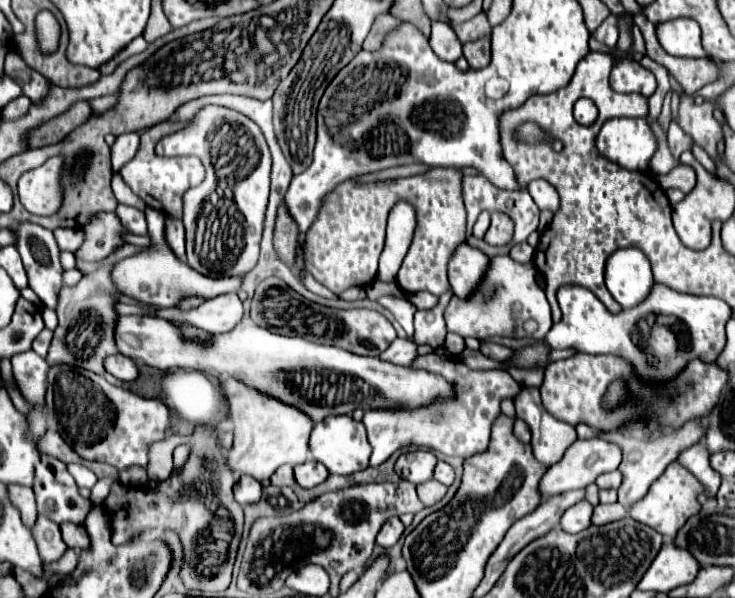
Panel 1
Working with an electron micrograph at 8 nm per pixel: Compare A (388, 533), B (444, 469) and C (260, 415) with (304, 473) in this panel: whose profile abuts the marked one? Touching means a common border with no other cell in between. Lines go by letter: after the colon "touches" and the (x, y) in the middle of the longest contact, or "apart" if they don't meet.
A: apart
B: apart
C: touches (302, 463)

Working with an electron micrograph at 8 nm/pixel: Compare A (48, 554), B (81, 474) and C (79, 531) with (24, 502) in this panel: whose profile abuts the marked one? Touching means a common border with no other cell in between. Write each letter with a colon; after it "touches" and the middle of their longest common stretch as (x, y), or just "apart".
A: touches (34, 521)
B: apart
C: apart

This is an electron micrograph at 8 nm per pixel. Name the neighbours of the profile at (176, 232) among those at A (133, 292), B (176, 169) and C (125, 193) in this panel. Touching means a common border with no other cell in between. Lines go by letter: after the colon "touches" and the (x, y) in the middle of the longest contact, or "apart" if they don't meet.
A: touches (168, 244)
B: touches (173, 215)
C: apart

